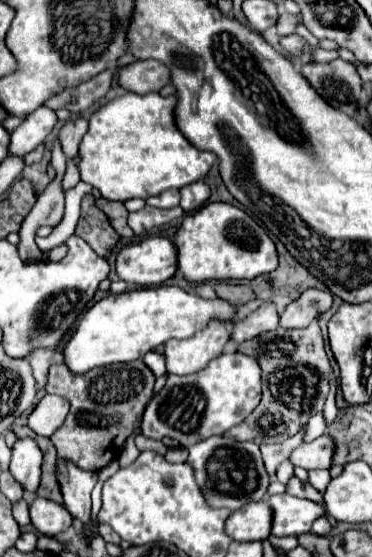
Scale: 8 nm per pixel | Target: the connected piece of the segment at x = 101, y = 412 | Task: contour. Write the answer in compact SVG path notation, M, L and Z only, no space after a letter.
M142 360L94 368L82 376L74 376L64 364L52 366L46 392L70 400L70 412L64 424L50 438L58 450L58 460L72 462L90 472L100 472L114 462L120 456L126 438L134 434L136 422L142 418L144 408L152 398L154 382L156 376Z

